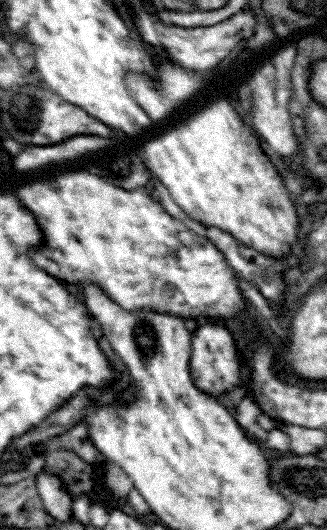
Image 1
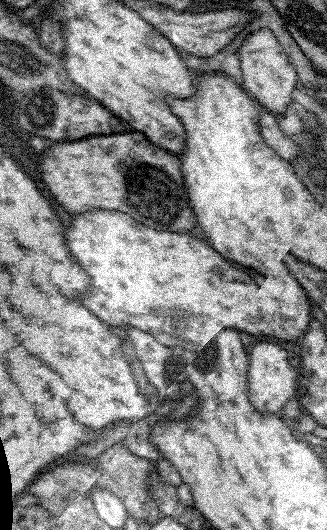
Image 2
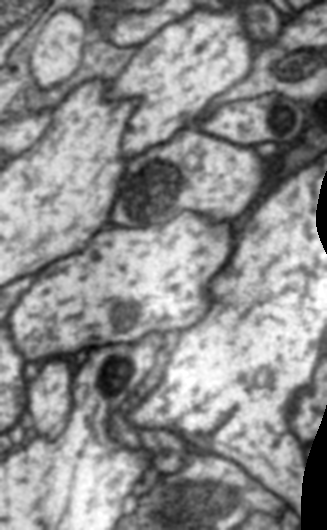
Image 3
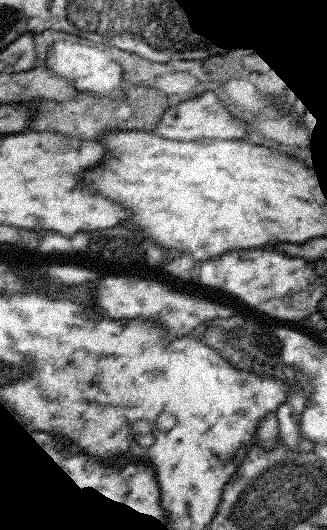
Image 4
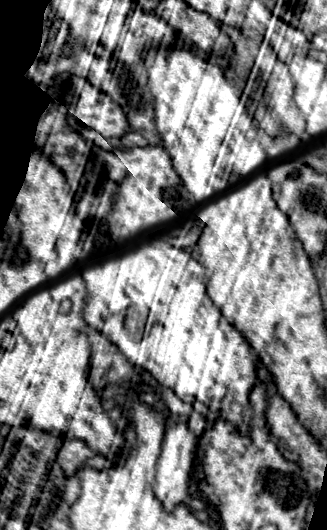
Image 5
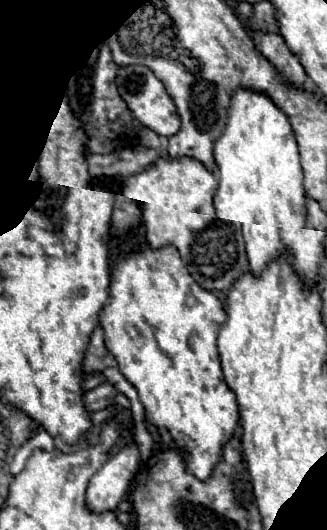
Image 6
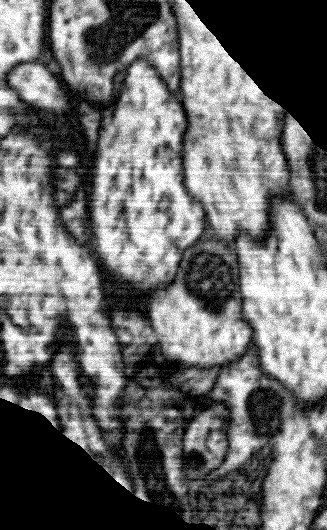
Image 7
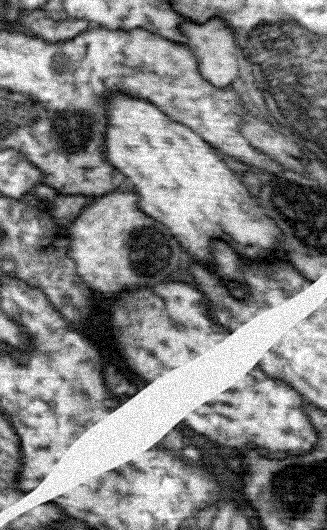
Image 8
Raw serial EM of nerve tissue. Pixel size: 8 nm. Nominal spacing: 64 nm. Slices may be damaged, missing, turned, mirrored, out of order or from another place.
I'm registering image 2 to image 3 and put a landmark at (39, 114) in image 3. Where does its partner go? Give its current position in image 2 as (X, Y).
(276, 128)

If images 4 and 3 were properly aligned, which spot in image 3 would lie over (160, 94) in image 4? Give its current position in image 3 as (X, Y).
(18, 97)

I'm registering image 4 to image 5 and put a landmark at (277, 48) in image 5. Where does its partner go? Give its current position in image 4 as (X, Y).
(18, 69)

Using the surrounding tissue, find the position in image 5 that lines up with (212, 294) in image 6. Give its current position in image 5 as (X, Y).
(186, 255)

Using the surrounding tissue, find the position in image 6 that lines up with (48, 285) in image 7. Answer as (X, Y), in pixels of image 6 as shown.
(58, 295)

